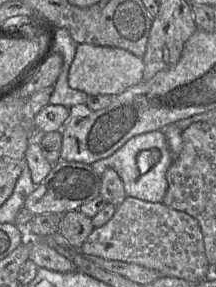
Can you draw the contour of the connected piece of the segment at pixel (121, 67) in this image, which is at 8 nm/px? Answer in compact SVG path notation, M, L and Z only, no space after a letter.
M80 43L77 44L75 56L68 71L68 84L88 96L117 96L139 84L142 81L143 71L142 58L136 57L127 50Z

